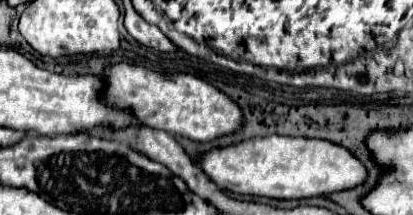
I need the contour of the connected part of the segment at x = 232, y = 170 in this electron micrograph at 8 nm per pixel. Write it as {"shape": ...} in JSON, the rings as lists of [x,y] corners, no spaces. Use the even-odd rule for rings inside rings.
{"shape":[[[269,135],[237,145],[213,149],[199,159],[203,171],[223,189],[273,199],[307,199],[361,187],[367,181],[367,167],[353,151],[325,141]]]}

